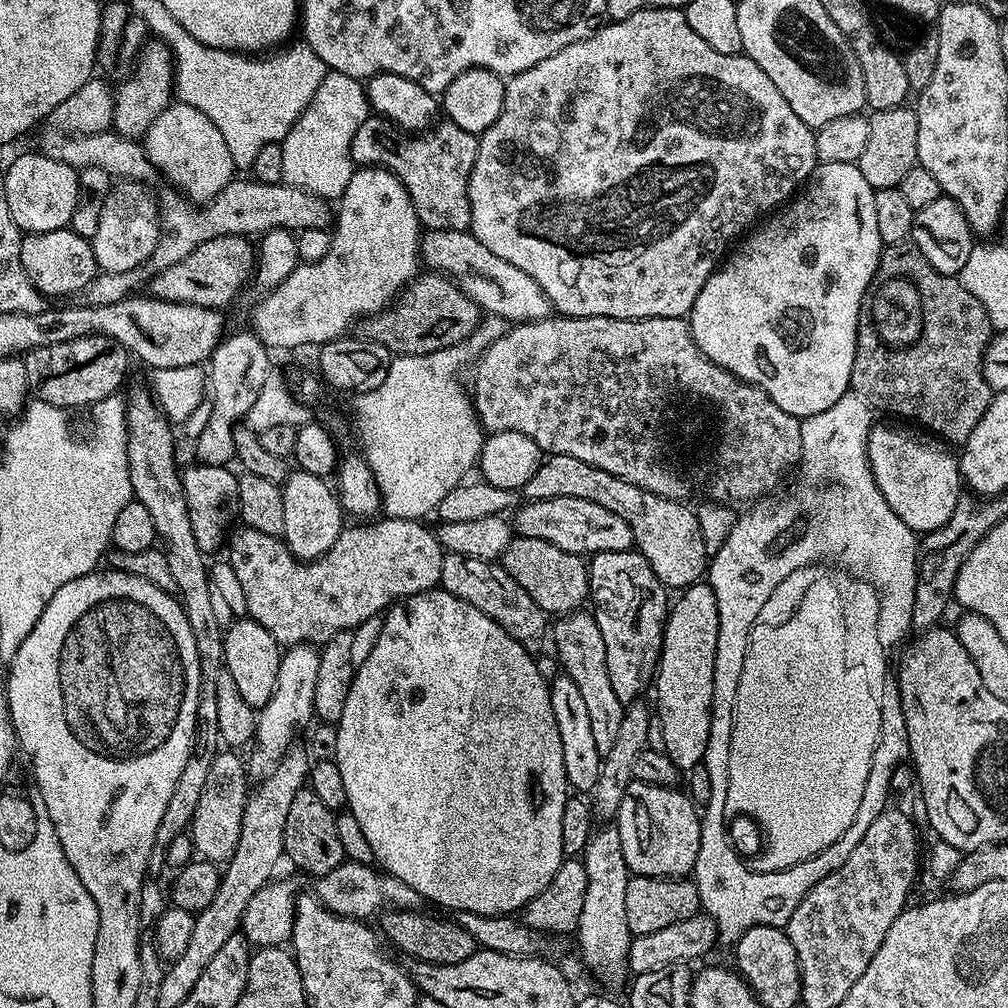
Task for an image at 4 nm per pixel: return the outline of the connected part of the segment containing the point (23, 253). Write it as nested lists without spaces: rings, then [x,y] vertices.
[[[71,227],[25,235],[20,242],[20,257],[30,282],[45,298],[83,293],[85,286],[98,275],[89,237],[79,236]]]

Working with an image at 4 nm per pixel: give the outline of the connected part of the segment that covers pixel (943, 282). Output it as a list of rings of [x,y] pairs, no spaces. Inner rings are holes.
[[[911,242],[887,245],[881,251],[876,273],[870,282],[867,294],[864,295],[863,302],[860,304],[860,317],[856,327],[854,370],[852,371],[852,383],[850,385],[851,391],[865,400],[873,409],[879,410],[881,408],[884,412],[893,412],[896,416],[905,416],[906,419],[904,420],[908,422],[917,420],[921,425],[916,424],[921,429],[935,434],[940,440],[947,442],[949,445],[963,445],[964,441],[970,438],[974,426],[978,426],[982,414],[986,414],[994,395],[992,387],[989,386],[984,377],[984,351],[988,343],[992,341],[993,335],[994,329],[986,310],[982,306],[982,302],[978,302],[978,298],[974,298],[974,294],[970,294],[970,290],[966,290],[966,286],[962,286],[956,276],[947,276],[938,270],[934,270],[934,266],[930,266],[930,262],[926,262],[924,255]]]

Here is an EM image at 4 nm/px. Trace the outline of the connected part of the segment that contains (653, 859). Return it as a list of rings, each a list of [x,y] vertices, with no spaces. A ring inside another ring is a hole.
[[[631,784],[622,798],[614,827],[620,831],[629,873],[684,878],[695,869],[700,845],[701,813],[687,791],[649,784]]]

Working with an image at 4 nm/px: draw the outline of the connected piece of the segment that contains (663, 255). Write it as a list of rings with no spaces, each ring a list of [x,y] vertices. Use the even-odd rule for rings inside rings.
[[[643,8],[630,14],[625,20],[605,23],[593,30],[586,38],[558,50],[558,54],[550,54],[550,58],[542,58],[542,62],[530,66],[530,70],[522,70],[517,76],[507,77],[504,85],[502,114],[498,114],[494,126],[479,133],[478,139],[480,145],[478,154],[474,158],[474,170],[470,170],[470,186],[468,187],[471,234],[474,238],[478,238],[478,242],[482,242],[482,246],[486,246],[486,250],[491,250],[493,254],[498,254],[498,258],[503,258],[505,262],[518,266],[518,270],[524,271],[525,274],[530,274],[530,278],[534,278],[534,282],[538,282],[538,286],[546,294],[553,309],[561,316],[605,316],[606,318],[626,318],[627,320],[641,320],[651,316],[656,318],[687,317],[694,306],[694,298],[698,298],[698,290],[702,290],[702,286],[706,286],[712,273],[716,271],[721,261],[725,259],[726,253],[733,247],[728,236],[720,236],[720,204],[736,204],[736,228],[747,233],[753,227],[748,216],[753,216],[756,221],[759,221],[765,214],[779,209],[812,175],[818,163],[815,131],[809,128],[806,122],[802,122],[802,118],[798,118],[798,114],[794,114],[794,110],[790,110],[790,102],[786,102],[786,98],[782,98],[782,94],[778,94],[778,86],[774,86],[774,82],[770,82],[770,78],[766,78],[763,70],[749,56],[718,54],[718,50],[714,50],[714,46],[702,42],[702,38],[698,38],[698,34],[694,34],[694,30],[690,30],[690,22],[686,22],[684,13],[679,8]]]

